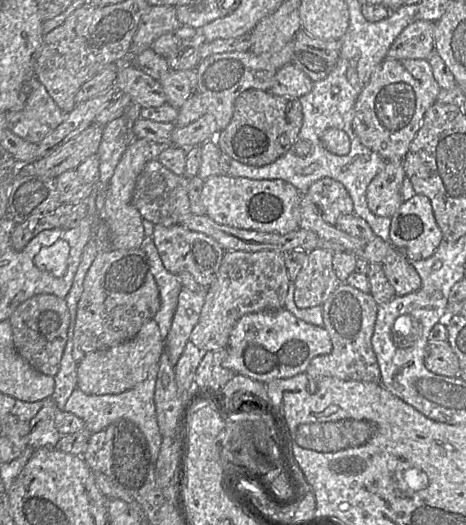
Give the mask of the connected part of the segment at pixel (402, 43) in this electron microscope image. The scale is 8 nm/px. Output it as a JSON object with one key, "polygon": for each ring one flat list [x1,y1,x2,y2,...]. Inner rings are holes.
{"polygon":[[413,20,394,40,387,57,402,59,428,59,434,52,435,22]]}

